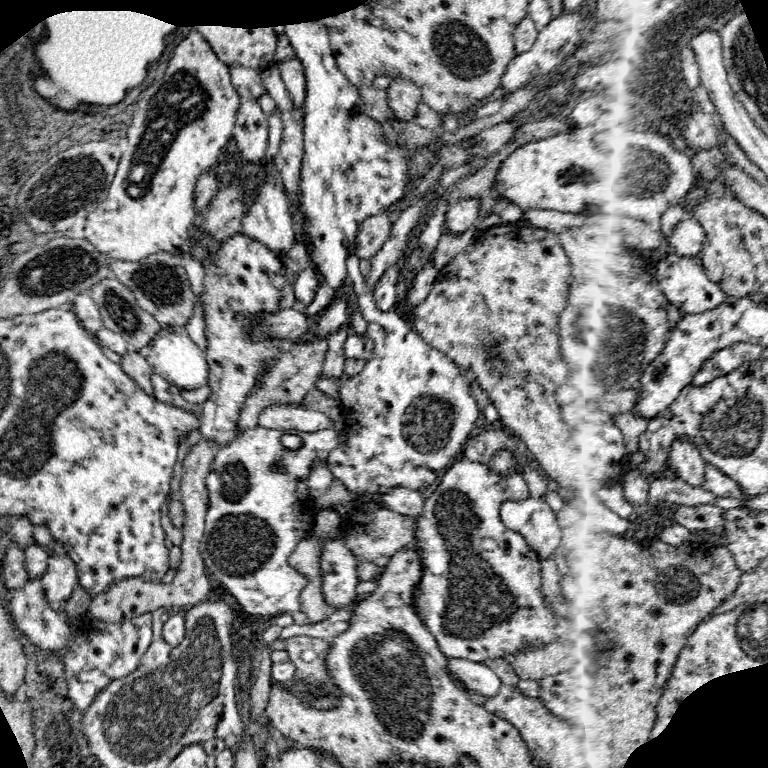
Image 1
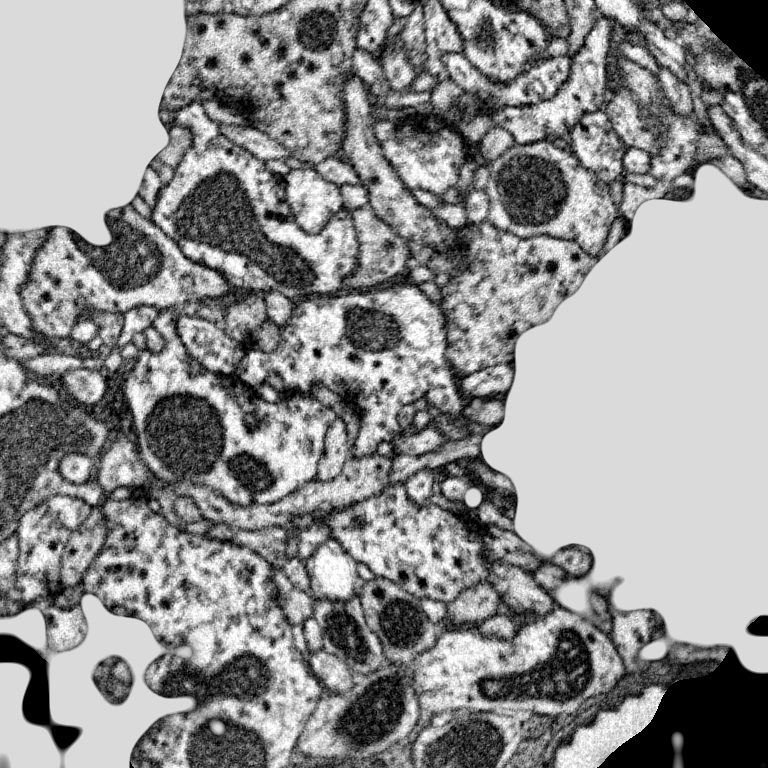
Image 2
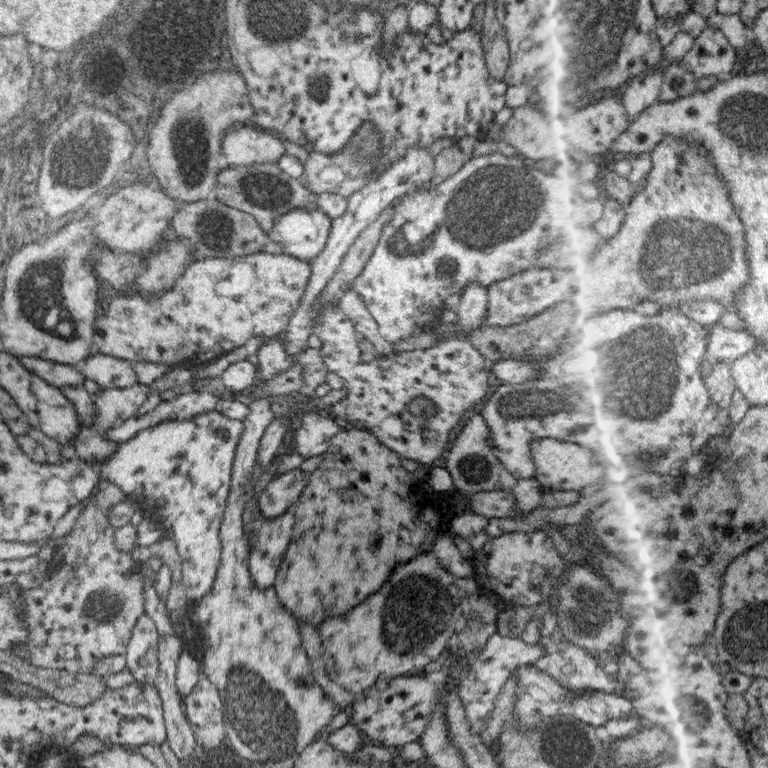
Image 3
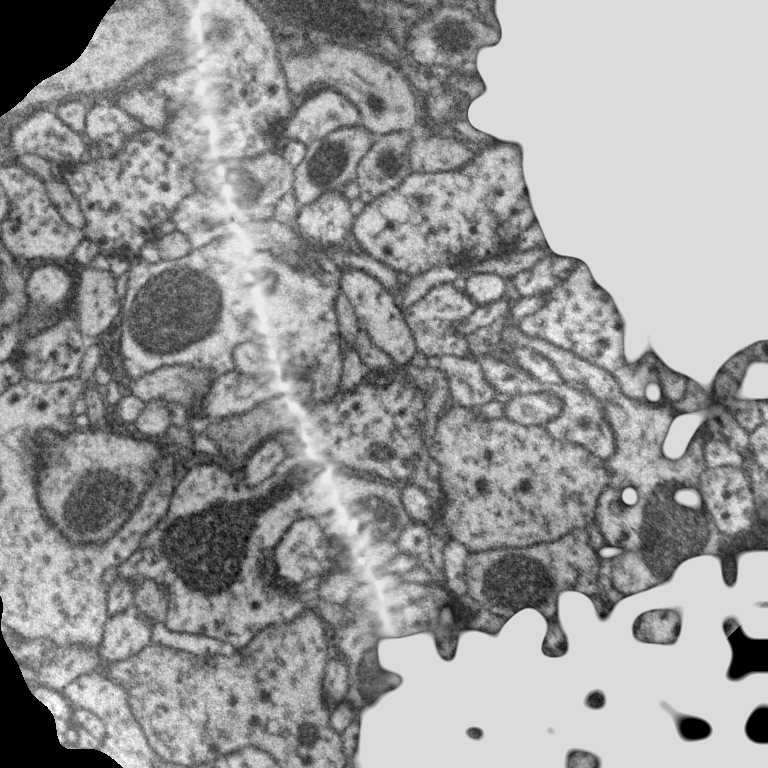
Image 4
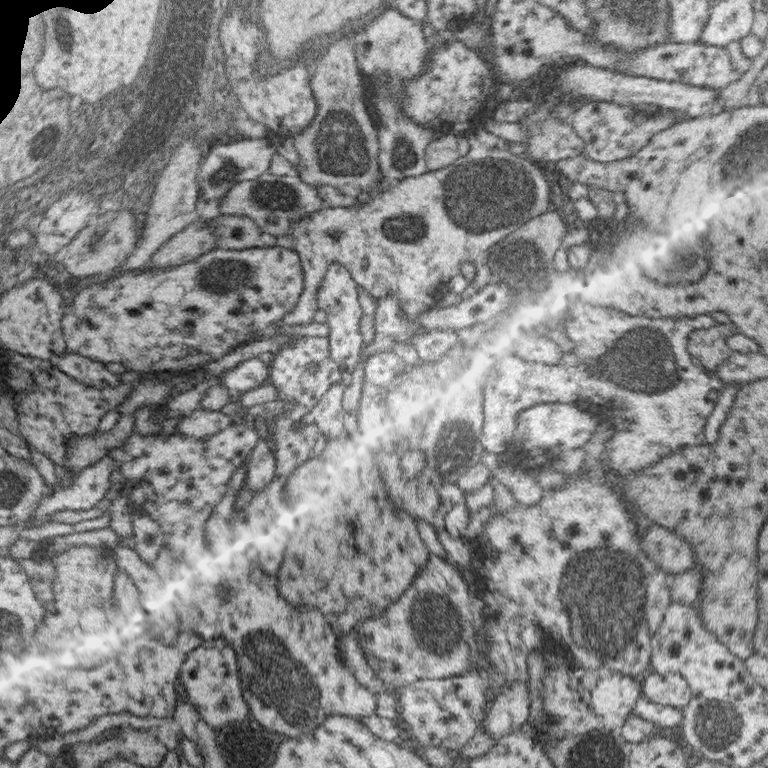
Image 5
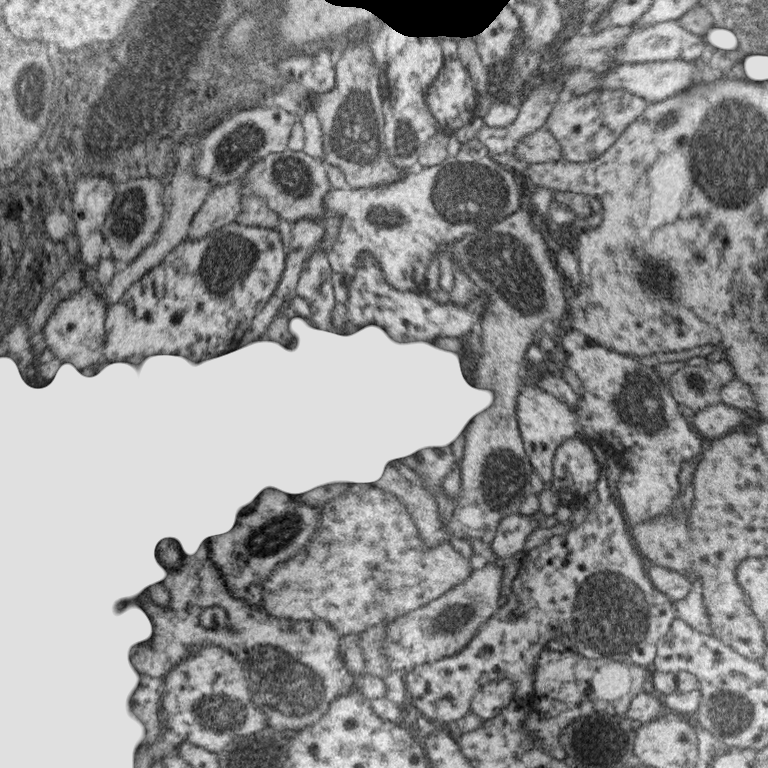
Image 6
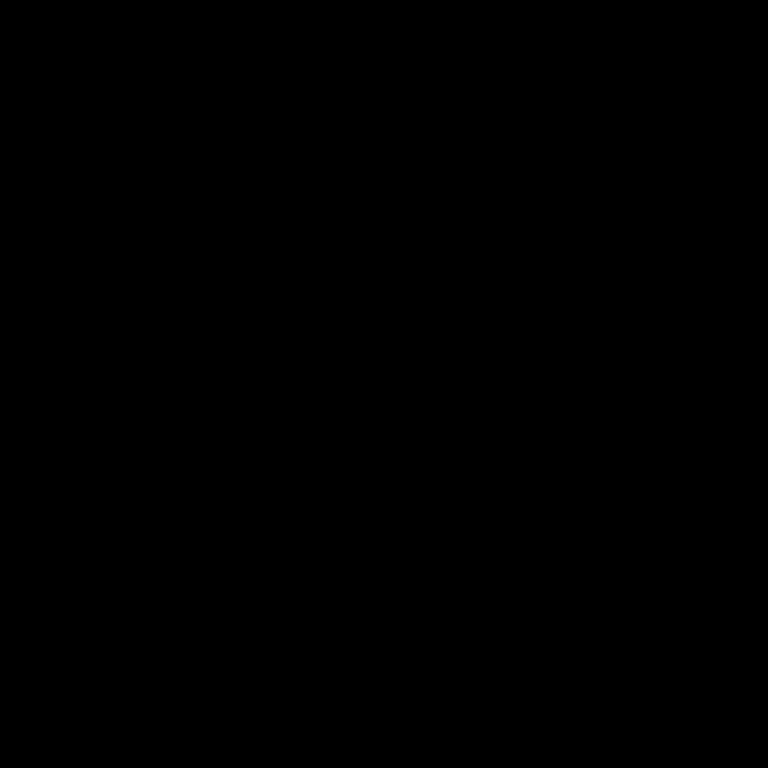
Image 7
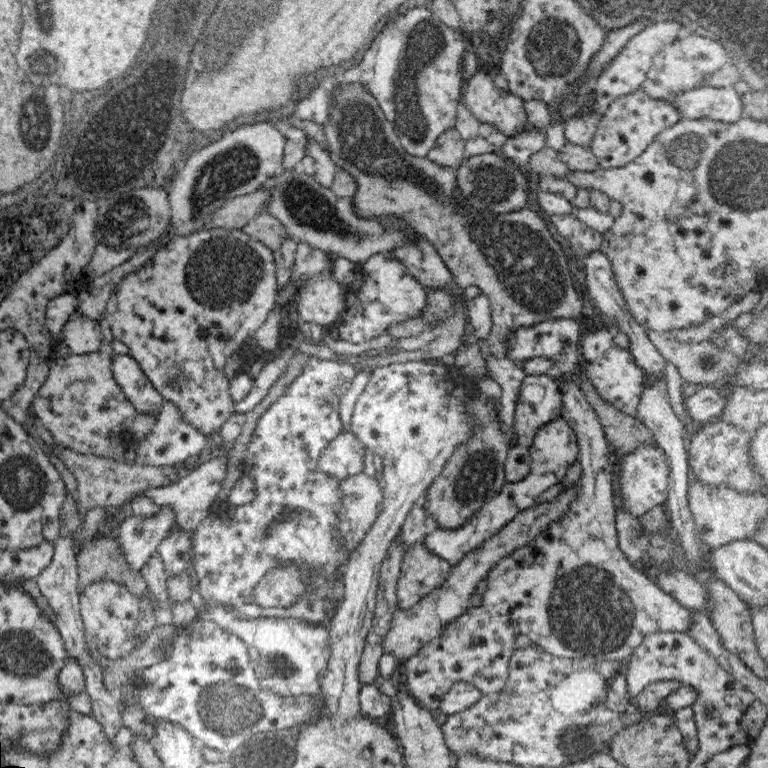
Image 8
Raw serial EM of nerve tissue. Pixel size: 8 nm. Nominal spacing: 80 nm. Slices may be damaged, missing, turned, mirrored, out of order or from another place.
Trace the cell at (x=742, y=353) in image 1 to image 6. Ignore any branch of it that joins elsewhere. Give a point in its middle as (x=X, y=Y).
(x=492, y=700)

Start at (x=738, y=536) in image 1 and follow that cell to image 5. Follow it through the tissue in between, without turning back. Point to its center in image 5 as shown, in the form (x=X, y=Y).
(x=673, y=691)

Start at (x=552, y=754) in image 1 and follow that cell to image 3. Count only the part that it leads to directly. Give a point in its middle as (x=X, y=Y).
(x=764, y=378)

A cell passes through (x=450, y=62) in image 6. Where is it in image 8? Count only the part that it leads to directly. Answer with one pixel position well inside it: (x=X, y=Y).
(x=492, y=106)

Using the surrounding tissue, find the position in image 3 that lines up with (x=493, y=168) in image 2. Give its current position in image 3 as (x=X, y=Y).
(x=459, y=598)

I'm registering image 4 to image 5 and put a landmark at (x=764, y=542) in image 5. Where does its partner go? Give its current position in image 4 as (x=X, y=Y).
(x=261, y=754)

